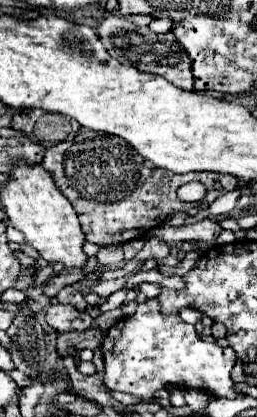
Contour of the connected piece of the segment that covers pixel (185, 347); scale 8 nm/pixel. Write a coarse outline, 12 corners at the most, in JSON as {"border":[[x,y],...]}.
{"border":[[159,299],[101,345],[105,385],[153,399],[177,385],[239,397],[235,351]]}

